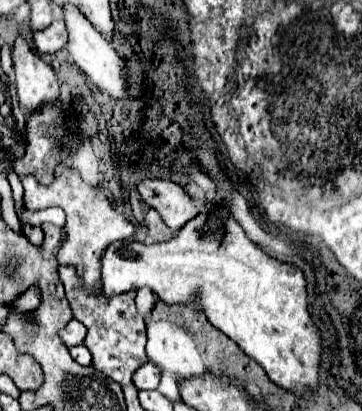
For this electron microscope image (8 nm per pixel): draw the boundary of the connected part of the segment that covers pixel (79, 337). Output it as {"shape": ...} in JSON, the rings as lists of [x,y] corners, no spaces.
{"shape":[[[70,320],[68,326],[64,326],[60,330],[60,338],[64,340],[64,344],[70,348],[70,346],[78,346],[84,342],[84,336],[86,336],[86,328],[84,324],[80,324],[78,320]]]}

